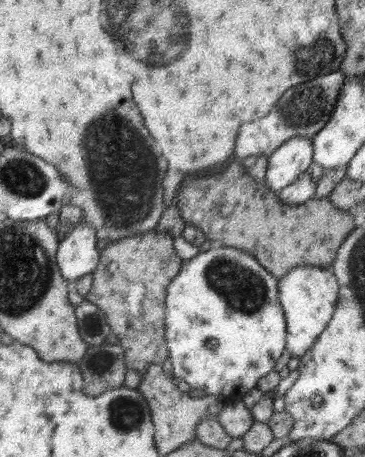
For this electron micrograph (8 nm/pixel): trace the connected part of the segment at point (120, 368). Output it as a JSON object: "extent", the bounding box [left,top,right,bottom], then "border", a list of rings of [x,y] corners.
{"extent":[77,343,127,396],"border":[[[103,343],[89,346],[77,363],[84,381],[84,393],[95,396],[118,388],[125,381],[127,371],[124,349],[120,345]]]}

